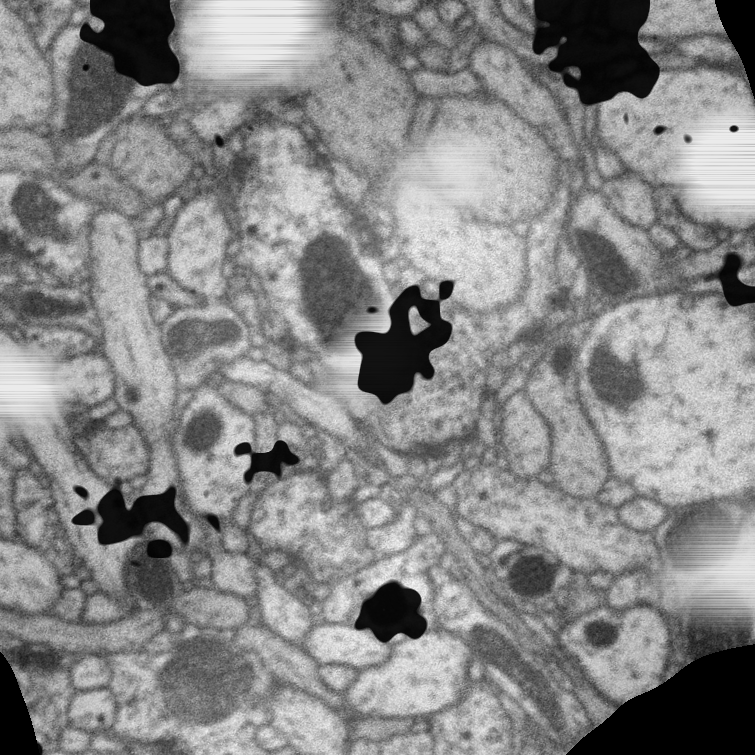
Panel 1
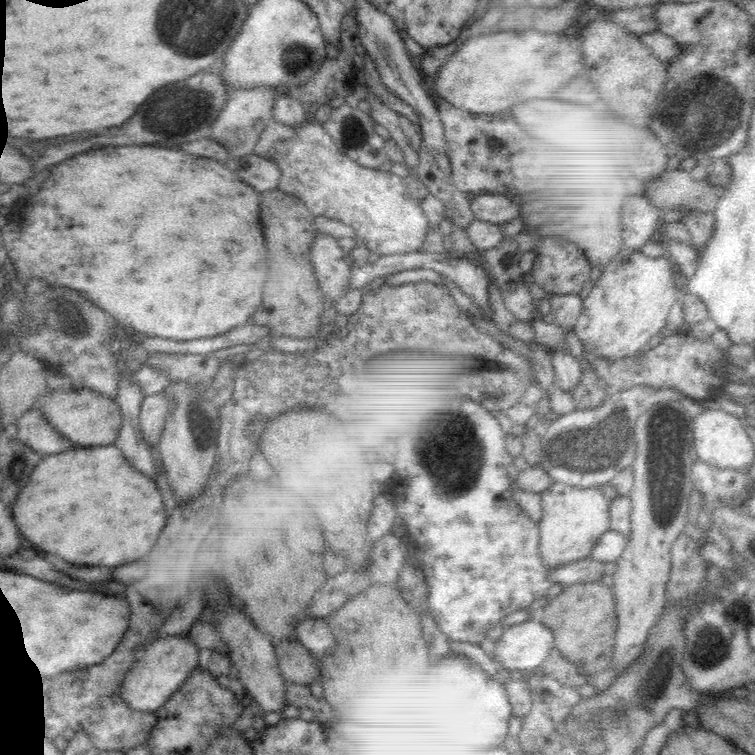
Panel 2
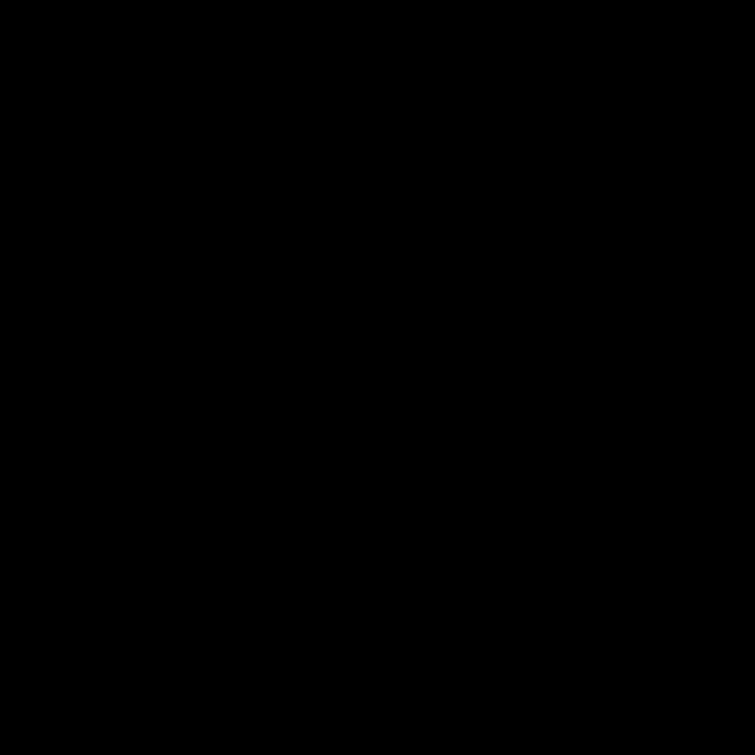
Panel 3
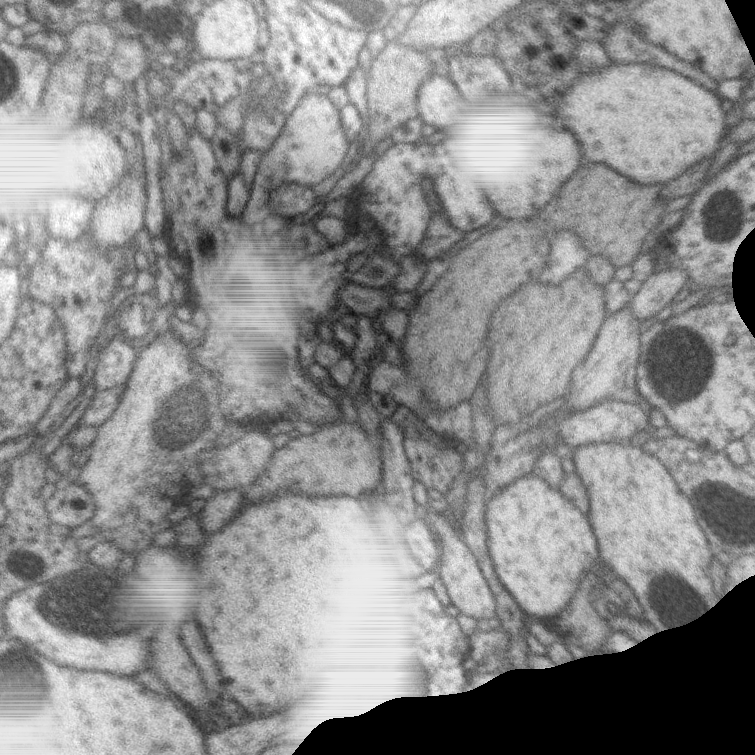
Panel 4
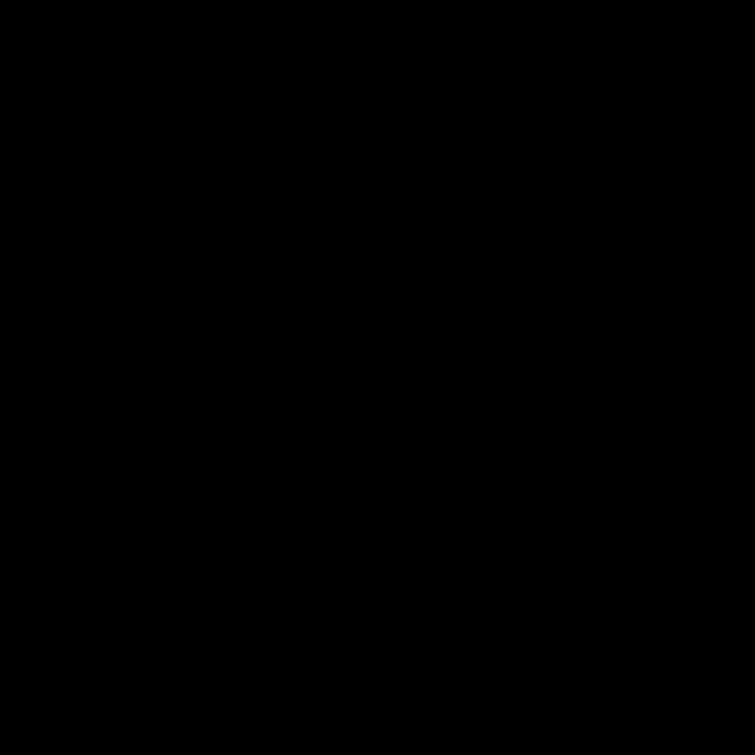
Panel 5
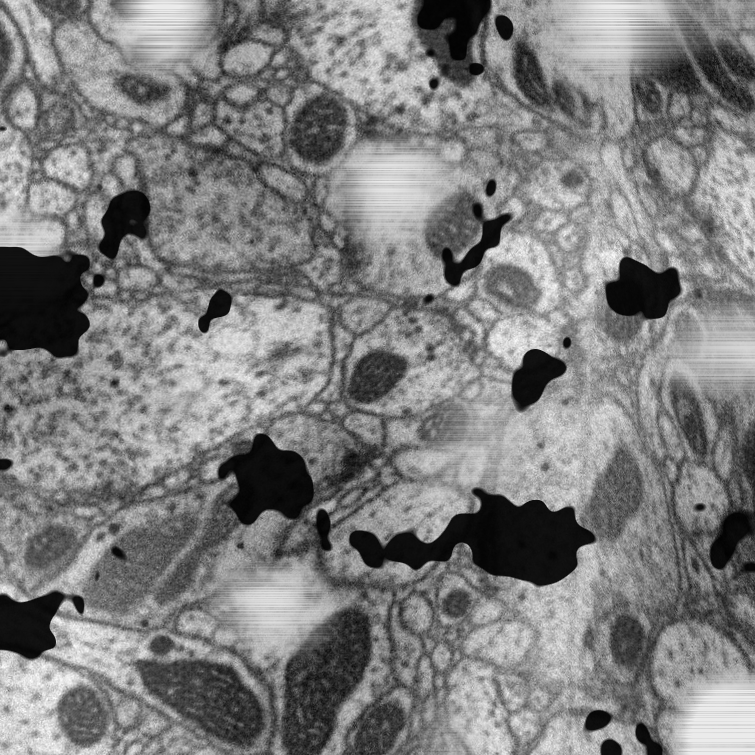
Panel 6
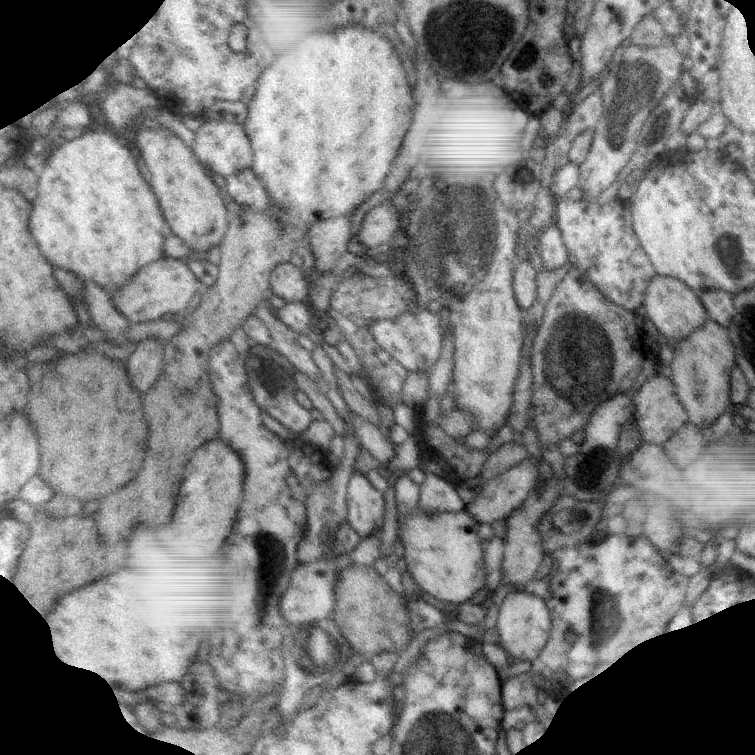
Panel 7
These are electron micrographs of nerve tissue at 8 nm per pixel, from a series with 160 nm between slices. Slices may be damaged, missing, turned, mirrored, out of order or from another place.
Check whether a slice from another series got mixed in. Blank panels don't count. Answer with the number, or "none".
6

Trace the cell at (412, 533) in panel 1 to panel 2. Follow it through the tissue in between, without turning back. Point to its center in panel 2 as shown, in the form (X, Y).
(500, 209)

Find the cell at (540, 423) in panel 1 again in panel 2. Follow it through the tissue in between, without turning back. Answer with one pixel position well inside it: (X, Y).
(333, 270)

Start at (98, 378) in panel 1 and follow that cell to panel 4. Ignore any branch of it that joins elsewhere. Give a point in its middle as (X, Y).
(230, 29)

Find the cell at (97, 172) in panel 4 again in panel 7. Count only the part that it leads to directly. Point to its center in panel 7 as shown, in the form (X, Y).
(659, 412)

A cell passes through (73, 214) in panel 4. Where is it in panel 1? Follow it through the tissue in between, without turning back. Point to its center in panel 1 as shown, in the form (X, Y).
(234, 573)

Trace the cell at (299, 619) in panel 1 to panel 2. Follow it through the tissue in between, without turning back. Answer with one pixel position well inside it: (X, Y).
(596, 227)

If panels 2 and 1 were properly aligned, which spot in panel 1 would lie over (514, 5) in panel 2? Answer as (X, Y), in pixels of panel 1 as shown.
(405, 743)

